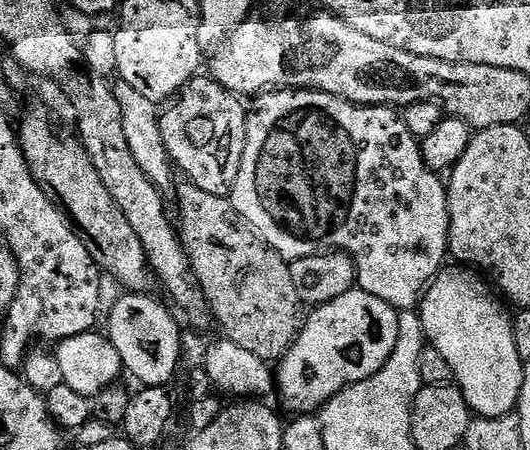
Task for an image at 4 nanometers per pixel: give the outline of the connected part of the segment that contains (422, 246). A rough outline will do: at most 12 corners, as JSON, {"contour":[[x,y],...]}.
{"contour":[[260,94],[231,194],[283,260],[416,310],[446,182],[388,105]]}

